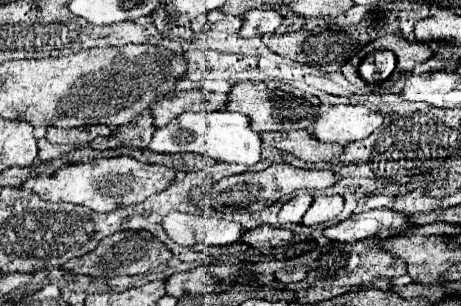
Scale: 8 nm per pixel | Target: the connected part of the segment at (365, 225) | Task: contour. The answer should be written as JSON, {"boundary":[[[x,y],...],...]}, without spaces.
{"boundary":[[[370,209],[360,215],[352,215],[324,231],[324,235],[332,241],[340,243],[358,243],[362,239],[378,235],[378,231],[402,229],[408,225],[408,217],[404,213],[392,209]]]}

